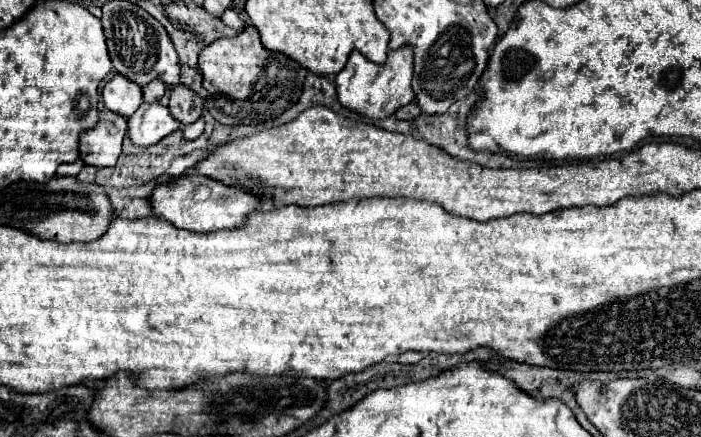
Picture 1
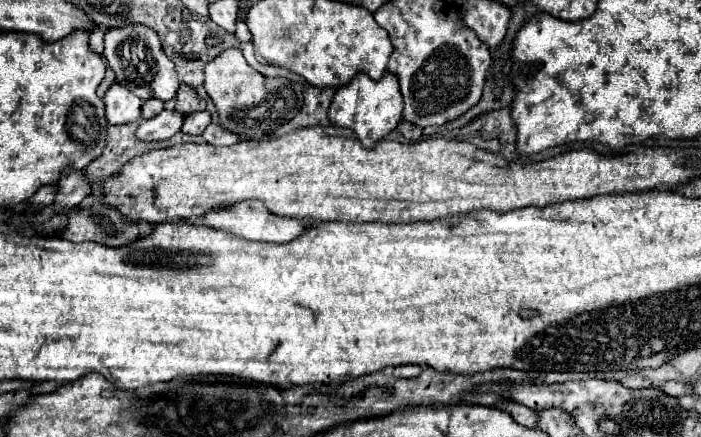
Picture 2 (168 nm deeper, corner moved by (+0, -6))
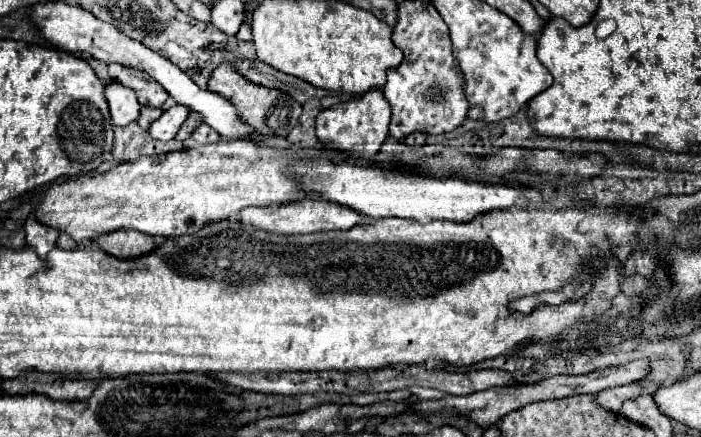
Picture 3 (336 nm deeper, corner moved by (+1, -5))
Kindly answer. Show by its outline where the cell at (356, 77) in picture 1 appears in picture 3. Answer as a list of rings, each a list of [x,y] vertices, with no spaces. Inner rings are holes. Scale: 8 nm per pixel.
[[[373,89],[363,97],[321,111],[315,119],[315,135],[325,149],[345,151],[359,159],[373,159],[379,153],[383,141],[389,137],[389,119],[391,119],[389,103],[385,103],[381,91]]]

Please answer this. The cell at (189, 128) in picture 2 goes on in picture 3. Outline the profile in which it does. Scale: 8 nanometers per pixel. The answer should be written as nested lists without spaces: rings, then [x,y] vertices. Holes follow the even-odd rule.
[[[203,123],[195,129],[195,133],[191,135],[197,143],[201,143],[201,145],[207,145],[207,143],[219,143],[221,141],[221,137],[211,129],[211,127],[205,127]]]

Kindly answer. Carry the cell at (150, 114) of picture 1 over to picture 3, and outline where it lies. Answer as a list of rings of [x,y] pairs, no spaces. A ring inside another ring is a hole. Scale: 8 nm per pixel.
[[[173,105],[151,125],[149,133],[153,135],[153,139],[171,141],[187,117],[189,117],[189,109],[185,109],[181,105]]]

